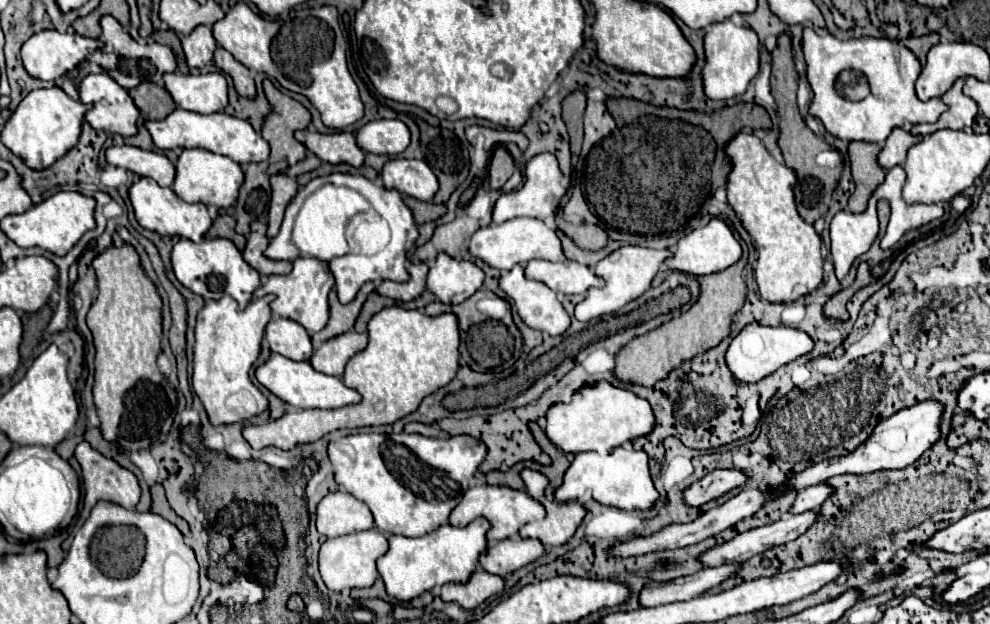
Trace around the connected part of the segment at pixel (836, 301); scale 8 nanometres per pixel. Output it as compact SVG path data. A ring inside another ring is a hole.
M852 284L850 288L842 290L840 294L834 294L830 298L830 302L824 306L824 314L832 320L848 320L848 310L846 310L846 302L850 300L852 294L856 294L856 290L860 290L862 286L858 284Z

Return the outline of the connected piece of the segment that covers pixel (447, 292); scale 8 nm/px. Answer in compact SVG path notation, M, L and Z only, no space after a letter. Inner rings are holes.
M440 254L434 260L428 274L428 290L444 304L462 304L464 300L468 300L474 292L482 288L482 282L484 282L484 272L476 264L466 260L460 260L460 262L452 260L448 254Z

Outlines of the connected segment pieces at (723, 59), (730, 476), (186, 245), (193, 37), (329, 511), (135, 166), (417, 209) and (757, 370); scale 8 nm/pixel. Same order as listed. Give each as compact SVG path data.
M722 20L706 28L704 36L706 68L704 68L704 90L712 100L730 100L746 92L748 82L758 74L760 64L760 40L748 26L734 26L730 20Z
M714 470L706 474L702 480L694 482L690 488L684 490L684 500L690 506L702 506L714 498L720 498L732 488L744 484L744 474L738 470Z
M182 238L172 248L172 268L176 278L204 300L218 300L220 296L230 294L242 308L248 306L254 290L260 286L260 274L254 268L248 268L234 242L224 238L212 238L198 244Z
M196 26L188 36L182 36L182 48L190 68L202 68L212 62L216 40L208 26Z
M332 492L332 494L324 496L322 502L318 504L316 528L320 534L324 534L328 538L336 538L336 536L346 536L346 534L354 534L354 532L374 528L374 518L372 518L370 508L362 500L356 500L348 492Z
M112 146L106 150L106 162L126 168L138 176L156 180L160 186L172 186L174 164L158 152L148 152L136 146Z
M402 196L402 200L404 200L404 204L408 204L408 208L412 208L418 224L438 220L440 216L446 214L446 206L438 206L434 202L420 202L420 200L412 198L412 196Z
M748 324L732 342L726 352L726 364L730 372L740 382L758 382L760 378L776 372L780 366L796 360L798 356L804 356L812 352L814 340L796 328L788 326L760 326L760 324Z

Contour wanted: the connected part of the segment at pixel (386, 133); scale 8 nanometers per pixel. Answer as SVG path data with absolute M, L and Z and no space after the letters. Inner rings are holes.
M372 120L358 130L356 142L364 152L394 156L408 148L410 132L400 120Z

